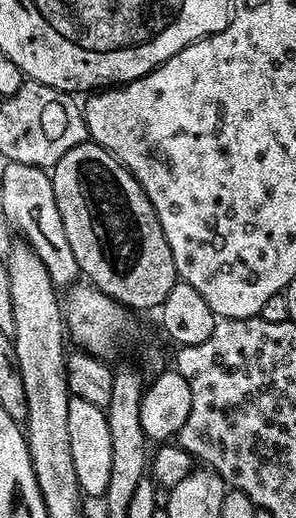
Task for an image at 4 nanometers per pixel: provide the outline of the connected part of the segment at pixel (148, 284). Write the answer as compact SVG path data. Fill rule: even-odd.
M86 139L82 145L75 146L71 151L67 151L67 155L63 155L63 159L59 159L59 163L53 166L51 170L53 179L53 190L55 191L55 203L59 207L59 215L63 219L63 231L67 231L67 243L71 243L71 251L75 251L75 259L77 260L77 268L82 274L87 276L88 284L101 289L111 299L115 299L126 309L130 311L138 311L137 309L153 309L156 310L163 303L163 299L167 299L167 294L171 292L171 287L175 287L175 283L179 280L177 268L175 267L175 259L171 255L171 247L167 243L167 239L163 235L163 227L159 223L159 219L155 215L153 205L147 199L147 195L143 191L143 187L131 175L131 171L124 163L111 156L102 145L94 143L92 140Z

